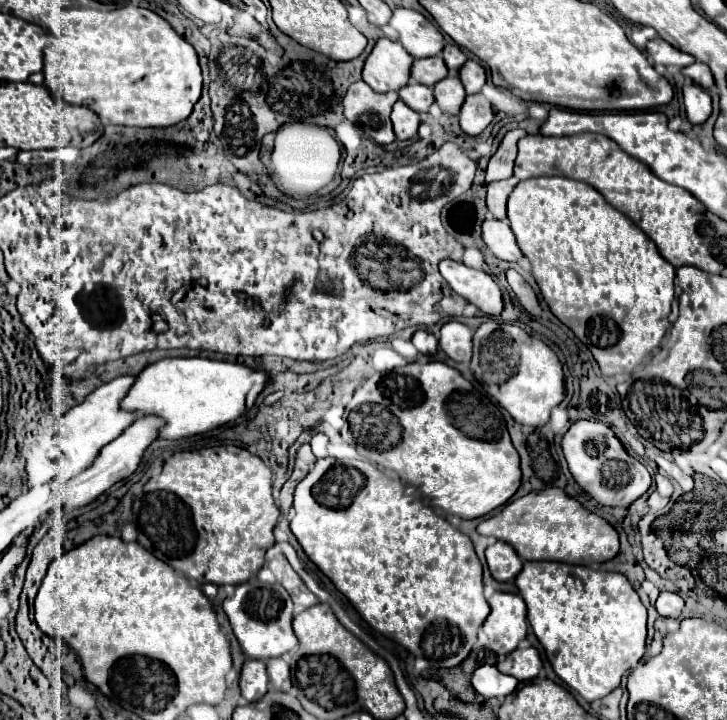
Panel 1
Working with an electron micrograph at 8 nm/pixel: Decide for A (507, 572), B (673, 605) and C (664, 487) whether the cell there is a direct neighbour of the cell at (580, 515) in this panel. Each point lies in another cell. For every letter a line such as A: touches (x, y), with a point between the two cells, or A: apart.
A: touches (512, 547)
B: apart
C: apart

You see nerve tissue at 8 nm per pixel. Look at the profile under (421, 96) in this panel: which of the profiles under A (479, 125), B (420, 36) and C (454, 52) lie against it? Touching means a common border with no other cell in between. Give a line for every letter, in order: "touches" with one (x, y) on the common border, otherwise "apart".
A: apart
B: apart
C: apart

